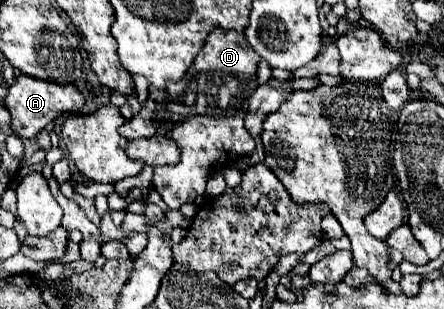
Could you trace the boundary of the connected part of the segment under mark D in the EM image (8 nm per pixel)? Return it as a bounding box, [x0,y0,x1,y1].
[119,29,259,209]

